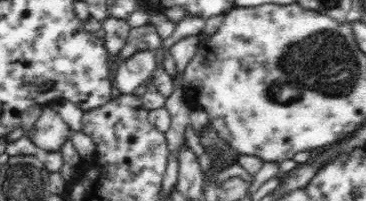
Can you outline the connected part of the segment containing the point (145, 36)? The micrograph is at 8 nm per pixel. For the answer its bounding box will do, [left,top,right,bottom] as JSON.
[108,23,164,81]

